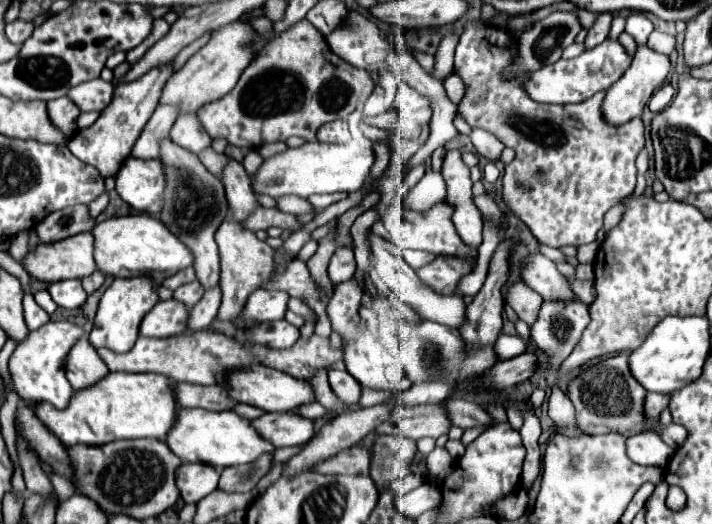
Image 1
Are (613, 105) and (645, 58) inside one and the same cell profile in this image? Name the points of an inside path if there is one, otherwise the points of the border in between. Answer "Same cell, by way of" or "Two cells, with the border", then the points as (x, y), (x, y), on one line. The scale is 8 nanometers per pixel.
Same cell, by way of (627, 82)

